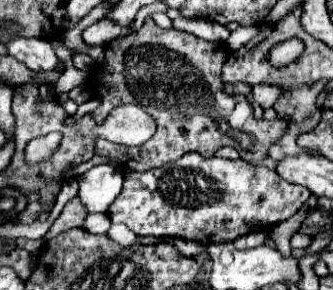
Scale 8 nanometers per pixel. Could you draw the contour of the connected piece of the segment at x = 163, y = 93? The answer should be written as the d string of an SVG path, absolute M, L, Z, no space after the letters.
M147 18L141 30L111 42L105 50L105 60L107 62L99 66L95 84L95 96L101 98L101 106L93 112L95 122L103 122L119 104L143 106L157 122L155 136L137 148L97 140L95 154L117 160L119 168L145 172L173 162L185 152L199 152L211 158L221 146L233 146L243 160L259 164L267 156L269 142L275 142L287 128L287 122L279 122L279 118L255 120L253 116L249 116L241 130L229 128L227 118L233 112L235 98L219 92L221 68L227 60L225 44L207 42L205 50L203 38L179 30L161 30Z

